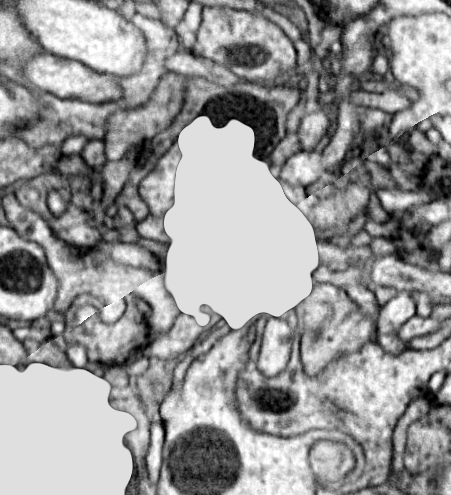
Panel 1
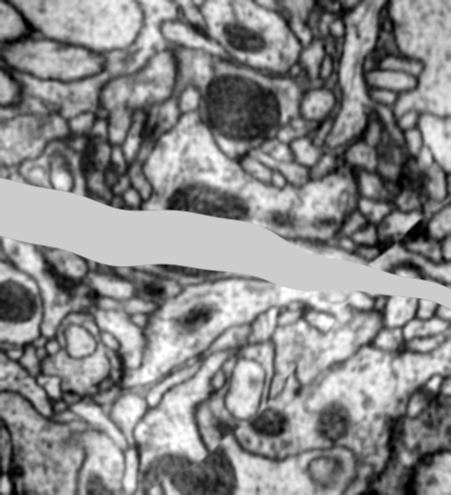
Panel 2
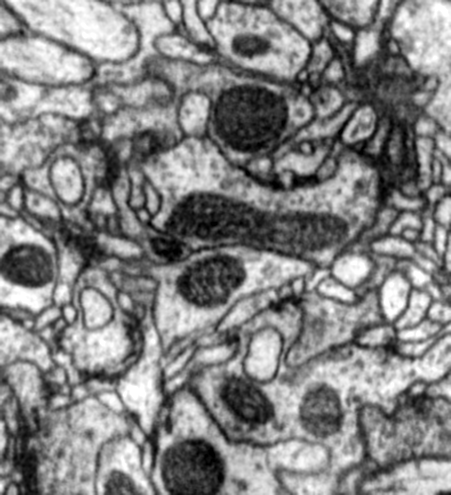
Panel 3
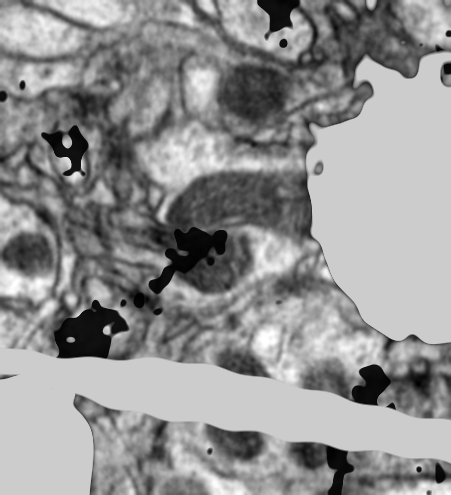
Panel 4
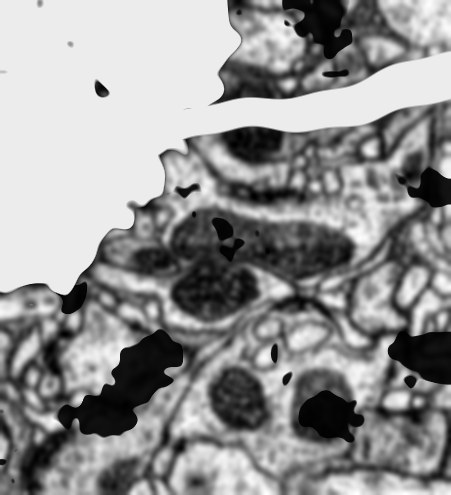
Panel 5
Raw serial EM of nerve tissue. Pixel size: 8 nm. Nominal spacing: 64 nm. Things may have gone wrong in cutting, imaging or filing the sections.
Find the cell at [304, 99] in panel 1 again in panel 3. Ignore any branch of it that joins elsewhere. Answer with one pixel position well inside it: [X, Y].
[323, 53]

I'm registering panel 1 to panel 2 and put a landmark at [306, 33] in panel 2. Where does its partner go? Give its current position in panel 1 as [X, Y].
[304, 44]

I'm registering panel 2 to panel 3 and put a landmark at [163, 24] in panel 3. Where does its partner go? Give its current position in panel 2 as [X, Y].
[157, 4]

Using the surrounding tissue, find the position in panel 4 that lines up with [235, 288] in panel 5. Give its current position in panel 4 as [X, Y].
[235, 258]

